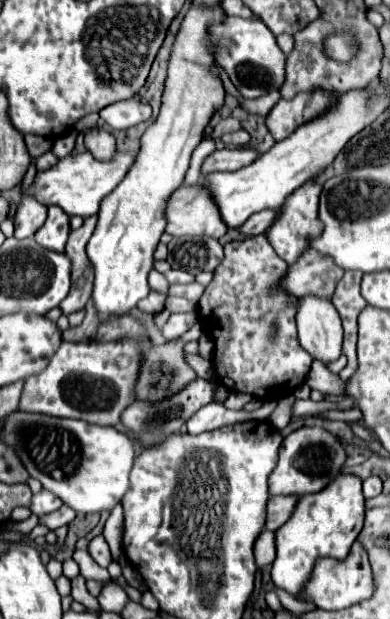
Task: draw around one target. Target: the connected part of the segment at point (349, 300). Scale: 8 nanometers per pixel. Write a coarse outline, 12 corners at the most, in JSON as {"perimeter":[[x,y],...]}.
{"perimeter":[[346,271],[332,295],[344,327],[342,353],[348,381],[356,363],[356,317],[366,307],[360,271]]}

